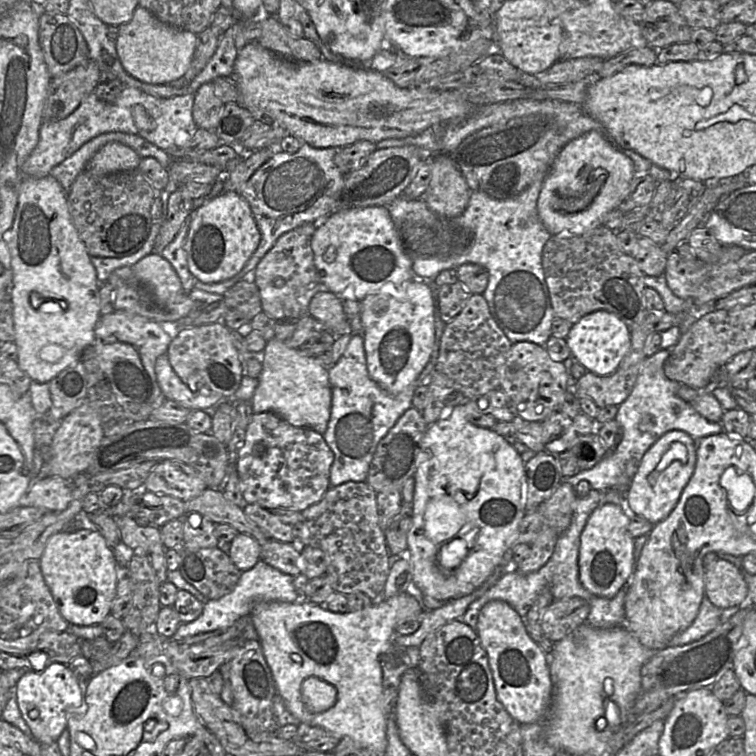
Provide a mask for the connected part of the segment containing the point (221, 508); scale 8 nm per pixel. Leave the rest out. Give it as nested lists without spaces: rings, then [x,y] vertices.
[[[205,489],[197,497],[185,502],[186,513],[198,513],[215,524],[229,524],[239,533],[252,536],[263,545],[269,539],[266,532],[261,530],[255,523],[248,520],[243,507],[237,506],[227,500],[221,489]]]

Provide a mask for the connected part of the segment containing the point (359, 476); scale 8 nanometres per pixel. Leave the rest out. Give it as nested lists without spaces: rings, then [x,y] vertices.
[[[353,334],[340,359],[328,368],[331,386],[331,413],[327,429],[322,435],[334,454],[330,468],[330,488],[346,482],[366,482],[369,468],[380,440],[412,406],[415,389],[428,383],[434,371],[439,349],[434,341],[431,358],[417,380],[398,394],[384,390],[368,373],[363,337]]]

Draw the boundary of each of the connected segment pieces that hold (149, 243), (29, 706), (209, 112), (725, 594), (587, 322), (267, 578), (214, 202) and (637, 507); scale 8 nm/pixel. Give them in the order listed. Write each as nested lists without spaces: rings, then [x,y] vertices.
[[[162,220],[153,222],[149,236],[144,245],[137,252],[129,256],[121,258],[91,256],[90,259],[95,267],[98,281],[100,283],[107,282],[110,274],[114,270],[124,266],[132,267],[144,256],[152,253],[156,238],[161,228],[161,224]]]
[[[52,663],[42,672],[26,672],[17,682],[14,695],[21,712],[22,718],[30,728],[32,737],[41,745],[57,742],[64,729],[67,728],[67,718],[82,704],[81,686],[75,675],[66,664]]]
[[[213,82],[202,84],[194,94],[193,119],[199,128],[216,130],[224,102],[215,93]]]
[[[719,558],[705,570],[704,593],[716,607],[730,608],[747,598],[748,586],[738,567]]]
[[[597,310],[586,314],[571,326],[565,338],[573,358],[587,371],[599,376],[612,374],[631,348],[630,328],[615,314]]]
[[[260,559],[251,569],[243,571],[231,592],[215,600],[208,600],[194,586],[189,584],[178,570],[168,571],[167,581],[174,584],[178,589],[185,590],[204,604],[201,615],[188,623],[181,623],[172,636],[175,640],[184,639],[198,634],[211,632],[218,629],[226,629],[233,625],[236,620],[250,615],[255,604],[259,602],[278,601],[294,603],[299,601],[299,595],[293,585],[293,576],[280,570]]]
[[[226,190],[191,214],[184,242],[188,268],[202,283],[217,283],[237,275],[257,249],[261,234],[250,204],[238,190]]]
[[[672,430],[662,435],[641,458],[637,472],[627,488],[626,497],[631,511],[653,525],[667,518],[692,477],[696,460],[695,440],[690,435],[681,430]]]

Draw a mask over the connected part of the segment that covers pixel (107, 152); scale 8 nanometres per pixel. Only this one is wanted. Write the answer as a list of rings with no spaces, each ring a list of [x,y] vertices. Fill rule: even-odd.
[[[110,142],[92,157],[86,170],[95,175],[135,170],[138,169],[141,159],[129,146],[119,142]]]

